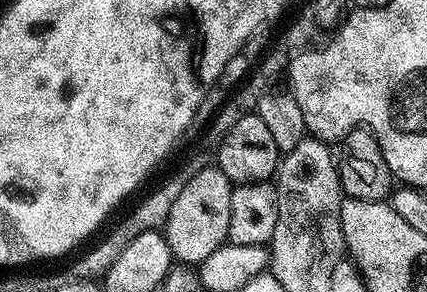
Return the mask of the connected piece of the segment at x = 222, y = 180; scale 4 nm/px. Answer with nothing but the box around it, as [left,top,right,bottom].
[164,166,234,266]

